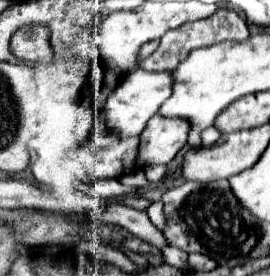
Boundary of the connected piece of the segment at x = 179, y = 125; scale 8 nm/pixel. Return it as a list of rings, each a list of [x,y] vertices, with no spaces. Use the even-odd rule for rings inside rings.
[[[155,115],[139,135],[137,167],[147,169],[153,165],[167,165],[177,151],[187,143],[189,125],[181,119],[163,119]]]

